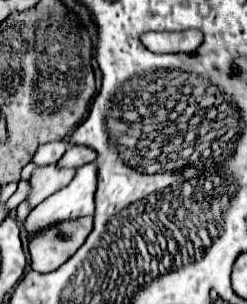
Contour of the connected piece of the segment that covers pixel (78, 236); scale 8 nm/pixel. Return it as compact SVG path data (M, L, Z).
M78 217L76 221L62 221L28 237L32 269L38 273L56 271L68 261L92 231L92 217Z

